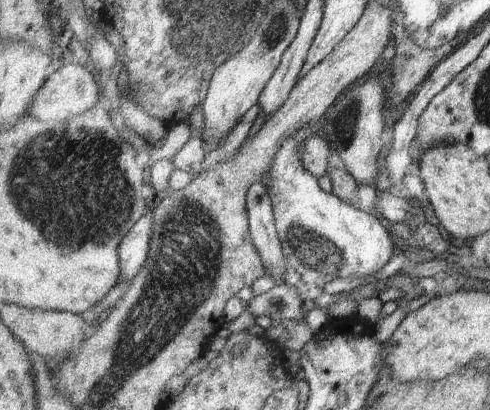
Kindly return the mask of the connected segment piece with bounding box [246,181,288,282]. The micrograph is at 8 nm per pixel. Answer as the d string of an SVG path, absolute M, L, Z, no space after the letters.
M257 181L247 193L250 214L250 231L254 245L258 248L266 272L277 281L284 282L288 268L281 239L276 227L274 206L267 187Z

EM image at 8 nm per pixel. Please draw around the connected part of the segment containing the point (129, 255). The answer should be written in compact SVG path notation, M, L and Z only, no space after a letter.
M147 212L146 216L131 229L131 232L122 238L119 247L121 274L119 282L129 282L135 278L143 264L147 262L147 254L150 248L150 238L152 237L154 212Z

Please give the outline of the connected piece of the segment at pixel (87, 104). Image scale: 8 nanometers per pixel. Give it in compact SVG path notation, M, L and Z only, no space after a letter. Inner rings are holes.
M62 64L55 74L49 76L43 90L35 96L35 100L29 106L29 114L43 120L43 122L65 122L78 114L97 106L100 99L99 82L97 73L86 69L81 64Z

